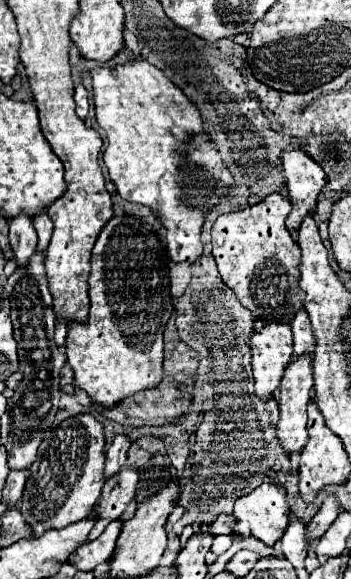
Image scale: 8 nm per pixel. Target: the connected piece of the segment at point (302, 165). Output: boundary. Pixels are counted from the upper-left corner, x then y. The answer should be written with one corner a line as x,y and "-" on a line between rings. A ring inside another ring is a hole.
300,150
282,152
282,170
286,176
288,198
292,202
292,212
286,218
286,228
296,238
304,216
308,212
314,212
318,192
328,182
328,178
322,166

